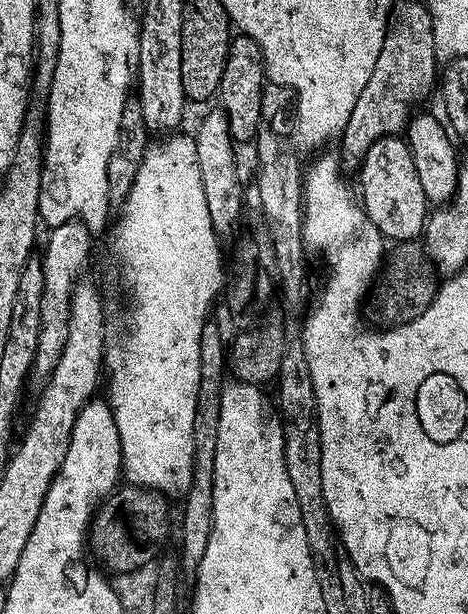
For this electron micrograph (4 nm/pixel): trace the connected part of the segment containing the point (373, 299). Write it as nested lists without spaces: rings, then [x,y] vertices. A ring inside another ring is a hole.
[[[415,240],[399,242],[393,248],[385,255],[368,290],[366,298],[368,307],[365,305],[362,310],[363,319],[374,328],[388,328],[410,322],[431,306],[437,294],[438,280],[435,280],[432,274],[431,265],[424,262],[414,268],[414,263],[424,258],[423,245]]]

